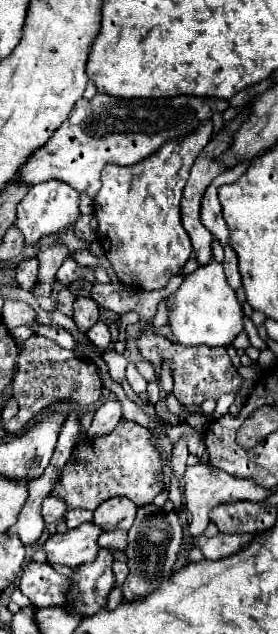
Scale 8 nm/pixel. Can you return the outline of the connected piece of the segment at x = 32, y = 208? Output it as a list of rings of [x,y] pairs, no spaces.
[[[44,181],[40,185],[32,185],[28,195],[18,203],[16,225],[24,233],[26,243],[38,243],[38,239],[42,239],[44,235],[72,227],[78,217],[78,191],[74,191],[70,185],[64,185],[62,181]]]

